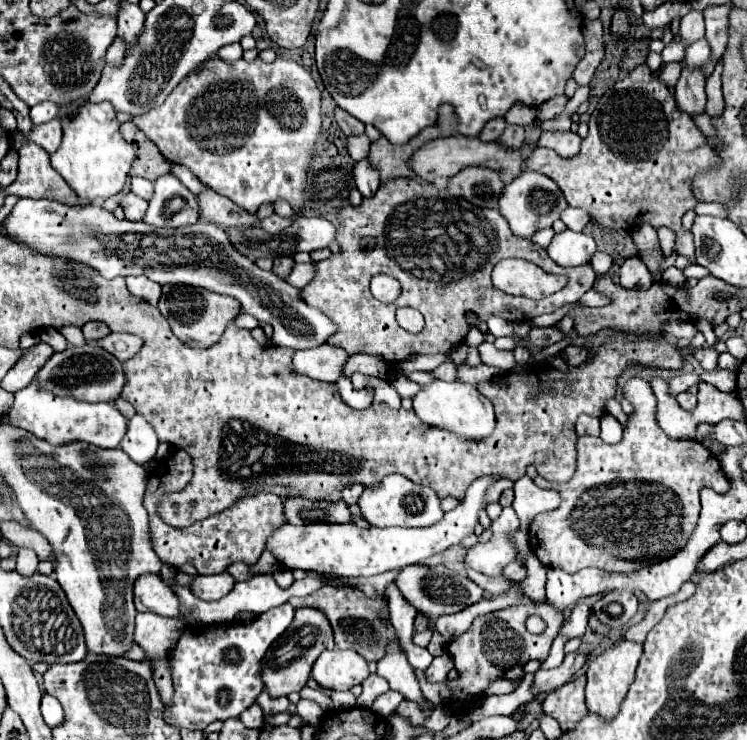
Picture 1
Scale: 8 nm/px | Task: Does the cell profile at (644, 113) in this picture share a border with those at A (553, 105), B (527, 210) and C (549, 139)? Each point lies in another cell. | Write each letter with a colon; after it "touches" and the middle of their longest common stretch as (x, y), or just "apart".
A: apart
B: touches (550, 179)
C: touches (557, 153)

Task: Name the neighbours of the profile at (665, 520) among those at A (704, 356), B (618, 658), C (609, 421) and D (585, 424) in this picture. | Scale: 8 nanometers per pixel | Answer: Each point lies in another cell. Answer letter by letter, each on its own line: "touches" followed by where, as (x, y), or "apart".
A: apart
B: apart
C: touches (615, 443)
D: touches (588, 434)

